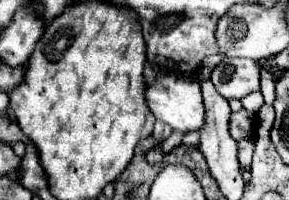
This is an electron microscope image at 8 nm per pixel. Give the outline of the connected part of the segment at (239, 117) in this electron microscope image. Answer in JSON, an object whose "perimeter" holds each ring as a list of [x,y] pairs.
{"perimeter":[[[245,108],[238,112],[232,112],[230,121],[230,133],[238,142],[240,140],[251,140],[256,125],[256,117]]]}

